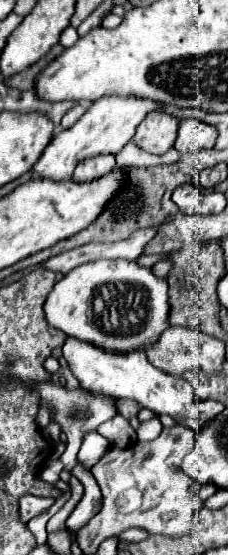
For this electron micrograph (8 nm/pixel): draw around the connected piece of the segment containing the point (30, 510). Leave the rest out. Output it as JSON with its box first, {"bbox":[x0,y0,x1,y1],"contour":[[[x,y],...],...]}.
{"bbox":[20,495,52,523],"contour":[[[24,495],[20,499],[20,519],[24,523],[28,523],[32,517],[48,511],[48,507],[52,507],[52,497],[32,497],[32,495]]]}

